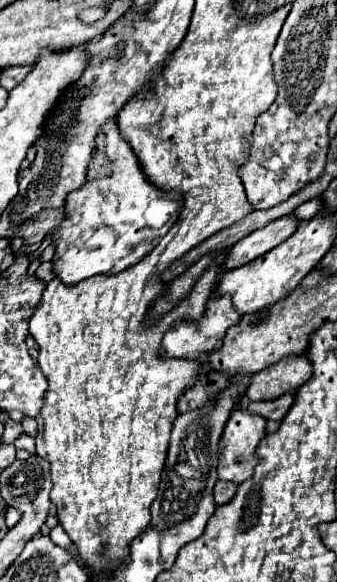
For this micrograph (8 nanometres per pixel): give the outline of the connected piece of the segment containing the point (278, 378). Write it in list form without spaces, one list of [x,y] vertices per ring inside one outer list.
[[[306,355],[282,357],[272,367],[266,367],[250,377],[246,397],[250,401],[270,401],[284,393],[296,391],[310,379],[310,361]]]

